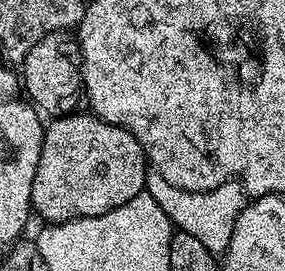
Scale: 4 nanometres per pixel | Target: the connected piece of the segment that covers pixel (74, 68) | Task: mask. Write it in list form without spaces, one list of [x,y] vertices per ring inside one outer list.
[[[70,31],[50,32],[37,46],[29,50],[29,54],[21,61],[21,88],[27,91],[26,99],[40,113],[48,117],[66,116],[74,113],[81,104],[81,57],[78,39]]]

